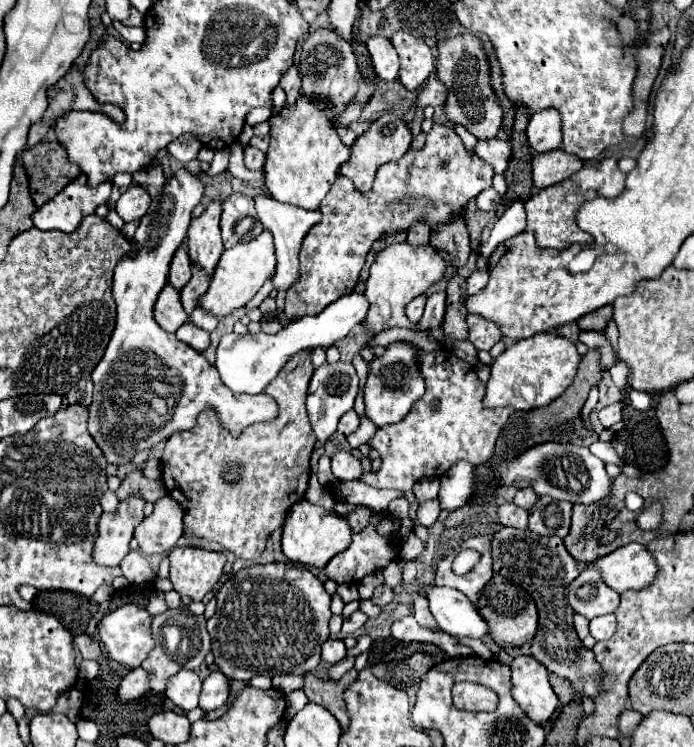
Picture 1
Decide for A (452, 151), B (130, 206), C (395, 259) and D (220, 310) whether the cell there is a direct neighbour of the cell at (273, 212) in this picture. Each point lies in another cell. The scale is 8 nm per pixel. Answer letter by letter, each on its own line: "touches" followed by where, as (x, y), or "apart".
A: touches (301, 245)
B: apart
C: apart
D: touches (273, 248)

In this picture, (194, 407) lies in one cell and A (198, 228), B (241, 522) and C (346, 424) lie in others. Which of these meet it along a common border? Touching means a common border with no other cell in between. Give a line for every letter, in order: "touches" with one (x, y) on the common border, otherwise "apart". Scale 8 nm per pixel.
A: touches (187, 231)
B: touches (225, 429)
C: apart

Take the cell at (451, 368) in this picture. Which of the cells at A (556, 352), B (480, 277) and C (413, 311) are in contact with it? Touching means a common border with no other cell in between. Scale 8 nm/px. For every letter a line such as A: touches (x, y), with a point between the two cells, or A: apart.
A: touches (493, 407)
B: apart
C: apart

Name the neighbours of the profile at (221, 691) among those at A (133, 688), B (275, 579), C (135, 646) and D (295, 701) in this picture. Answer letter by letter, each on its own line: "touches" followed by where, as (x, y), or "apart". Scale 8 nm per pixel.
A: apart
B: touches (224, 675)
C: apart
D: apart

